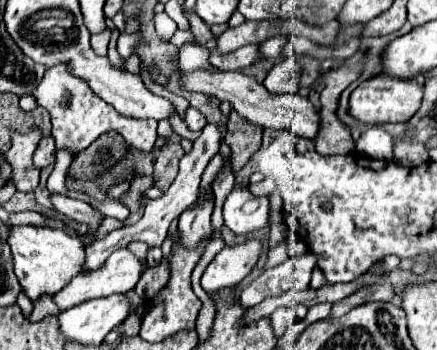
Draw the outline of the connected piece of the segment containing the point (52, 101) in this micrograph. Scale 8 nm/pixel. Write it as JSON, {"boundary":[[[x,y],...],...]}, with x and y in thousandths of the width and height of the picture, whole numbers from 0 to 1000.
{"boundary":[[[151,189],[110,194],[101,206],[96,234],[73,257],[73,274],[82,280],[87,303],[96,303],[114,320],[119,394],[128,400],[133,429],[156,429],[165,440],[178,440],[192,423],[201,423],[229,383],[252,377],[252,371],[279,383],[297,417],[307,417],[334,440],[352,417],[352,400],[357,400],[352,383],[357,383],[362,349],[316,343],[316,337],[293,337],[293,331],[270,326],[252,297],[243,297],[224,274],[215,274],[211,257],[197,251],[197,234],[151,211]]]}

